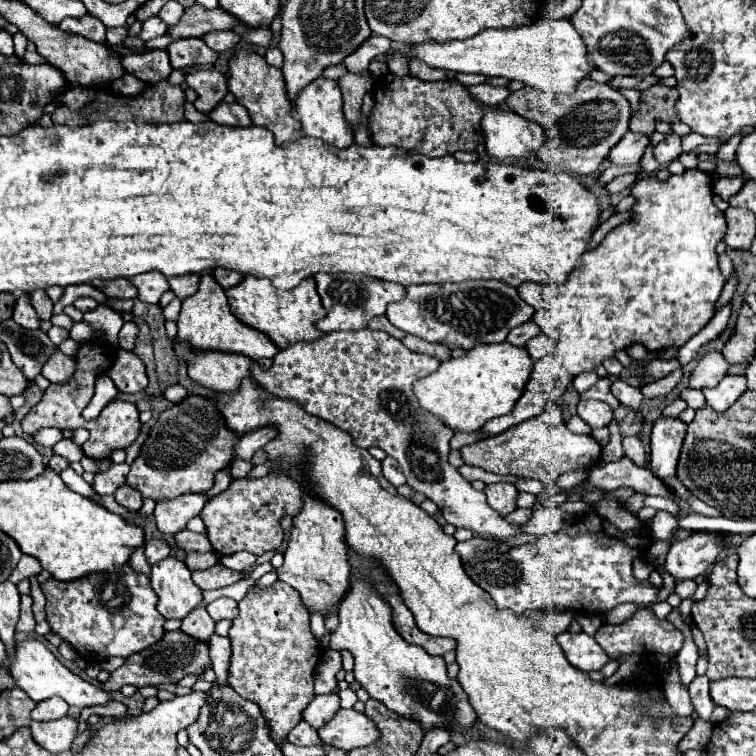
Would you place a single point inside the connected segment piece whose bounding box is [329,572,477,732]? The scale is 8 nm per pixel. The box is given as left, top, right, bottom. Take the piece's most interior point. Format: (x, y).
(404, 677)

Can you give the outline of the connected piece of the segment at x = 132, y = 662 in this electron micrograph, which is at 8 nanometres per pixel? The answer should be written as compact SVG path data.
M165 632L165 638L159 640L157 644L131 654L125 664L121 668L117 668L111 678L107 682L101 682L101 690L113 692L113 690L121 690L125 684L133 684L137 688L153 684L153 686L161 686L161 684L177 684L183 676L187 674L203 674L203 670L211 664L209 658L209 648L205 642L193 640L191 636L183 634L183 632Z

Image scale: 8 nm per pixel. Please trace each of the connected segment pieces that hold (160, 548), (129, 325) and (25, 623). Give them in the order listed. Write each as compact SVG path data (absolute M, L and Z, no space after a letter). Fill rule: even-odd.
M153 538L145 544L145 556L147 556L147 562L149 564L155 564L163 558L167 558L171 554L173 546L165 540L165 538Z
M125 322L119 332L119 346L123 350L133 350L137 336L139 336L139 326L135 322Z
M21 596L21 618L17 622L17 632L23 632L23 634L31 634L33 628L35 628L35 618L33 618L33 610L31 610L31 596Z

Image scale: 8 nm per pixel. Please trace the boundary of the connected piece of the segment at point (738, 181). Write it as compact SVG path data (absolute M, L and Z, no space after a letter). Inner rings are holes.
M737 176L737 178L721 178L719 182L715 182L715 194L721 196L727 202L733 194L737 194L741 190L743 182L745 182L743 176Z

